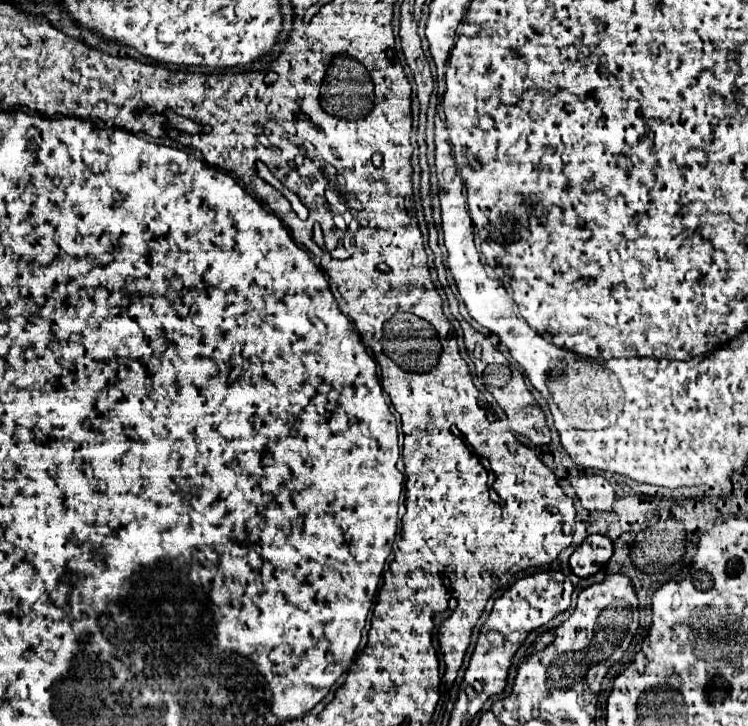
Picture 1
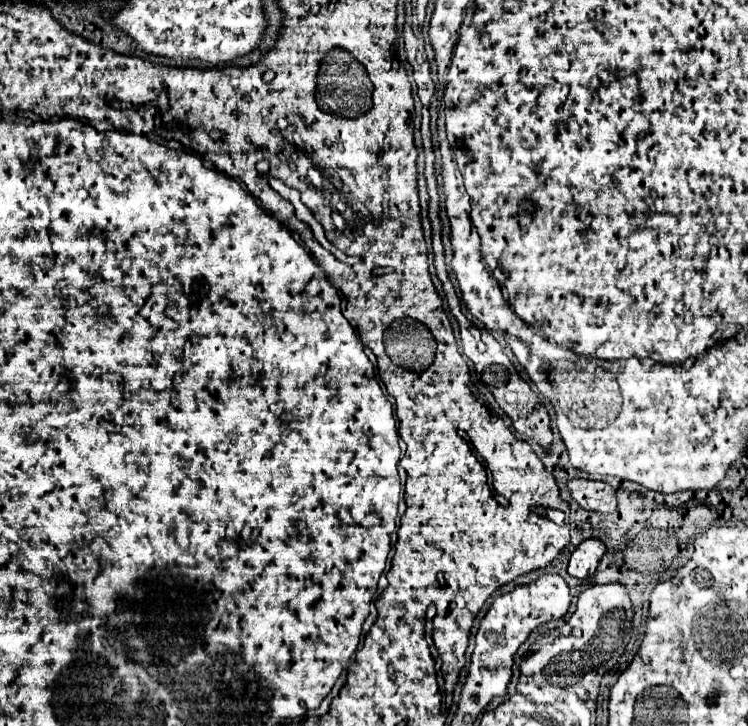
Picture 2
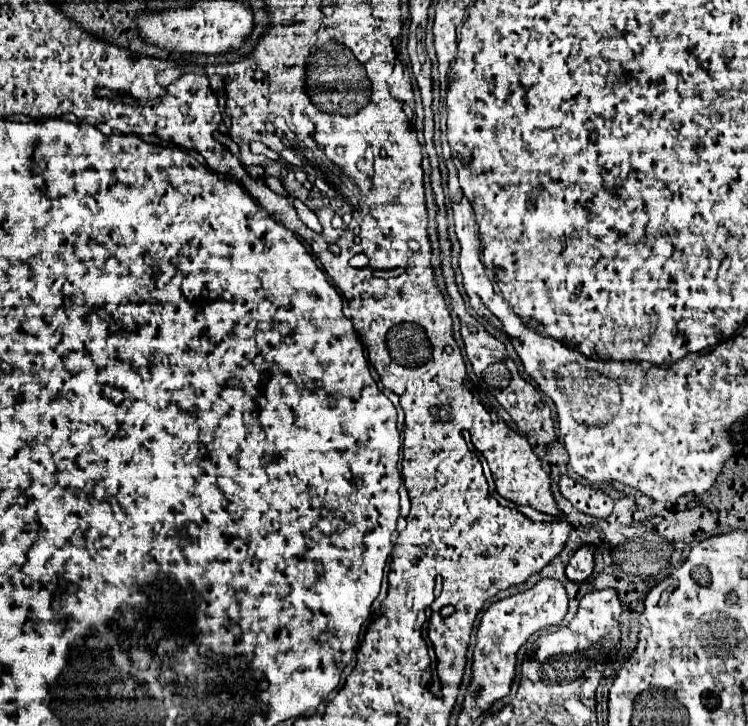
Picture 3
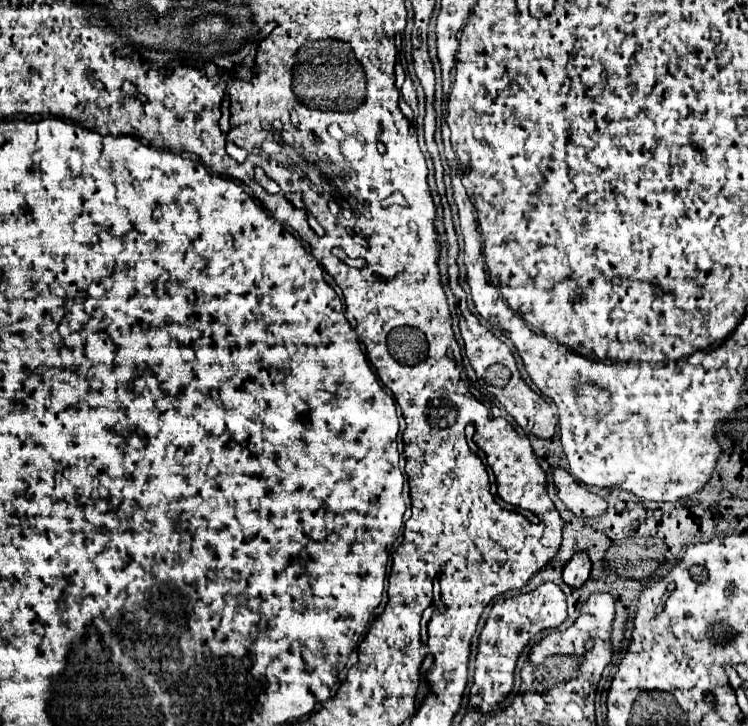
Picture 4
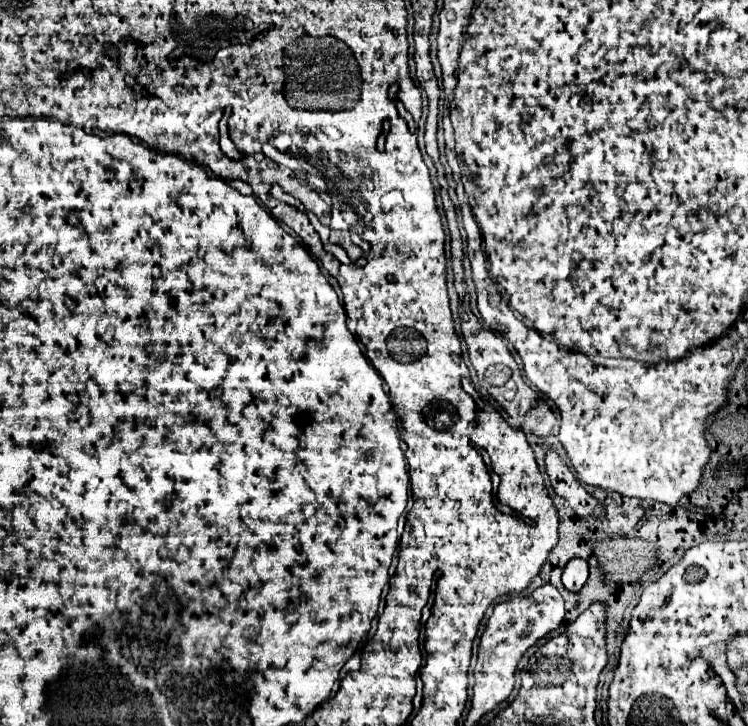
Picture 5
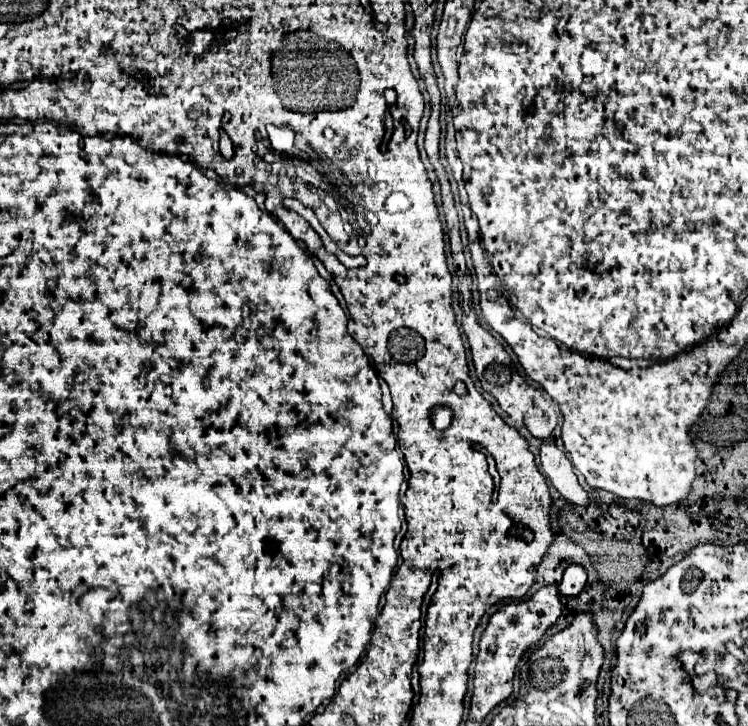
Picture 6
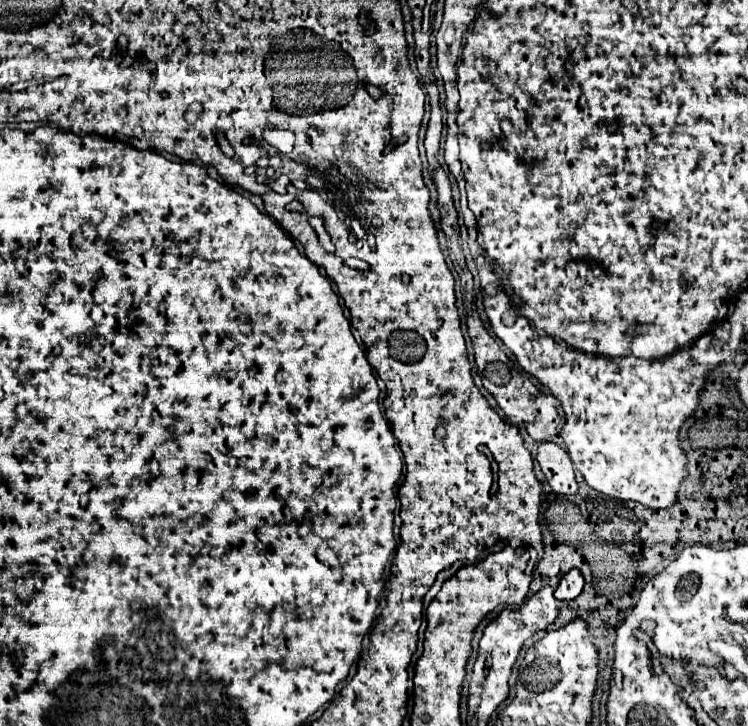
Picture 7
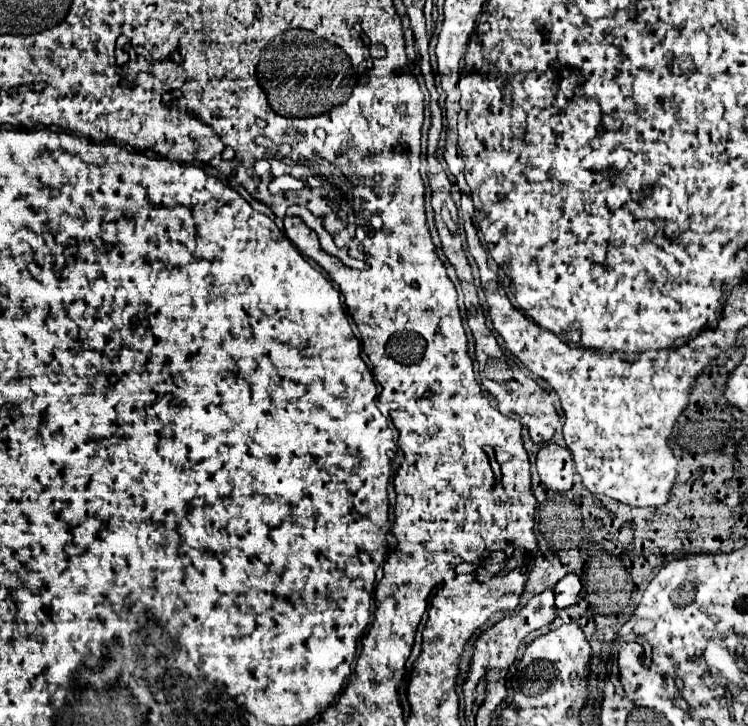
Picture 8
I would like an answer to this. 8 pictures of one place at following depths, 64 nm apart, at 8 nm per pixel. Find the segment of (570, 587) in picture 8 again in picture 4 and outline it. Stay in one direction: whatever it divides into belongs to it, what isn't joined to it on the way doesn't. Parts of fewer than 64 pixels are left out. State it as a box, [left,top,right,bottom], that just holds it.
[564,552,590,588]

